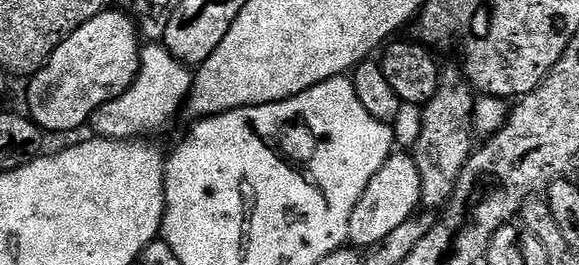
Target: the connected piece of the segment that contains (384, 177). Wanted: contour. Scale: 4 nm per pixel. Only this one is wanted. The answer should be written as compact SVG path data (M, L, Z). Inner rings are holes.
M393 152L374 172L374 180L366 184L366 192L362 192L362 200L354 204L354 212L350 212L350 228L348 229L348 242L353 247L363 248L370 244L378 244L398 224L406 224L408 218L417 213L422 196L422 176L418 172L415 157L408 152Z

